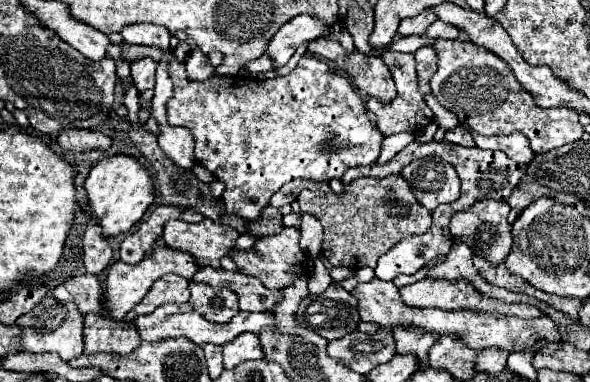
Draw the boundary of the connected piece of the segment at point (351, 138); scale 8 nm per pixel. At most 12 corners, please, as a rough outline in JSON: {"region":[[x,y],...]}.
{"region":[[187,78],[169,126],[255,222],[285,182],[341,180],[383,134],[347,78]]}

